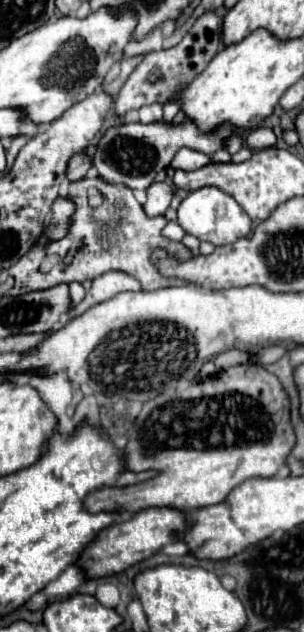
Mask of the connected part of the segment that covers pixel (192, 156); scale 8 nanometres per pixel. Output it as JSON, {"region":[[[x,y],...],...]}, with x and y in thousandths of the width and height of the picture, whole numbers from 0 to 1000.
{"region":[[[592,234],[566,253],[572,269],[651,269],[658,263],[678,263],[691,256],[691,247],[658,244],[632,234]]]}

